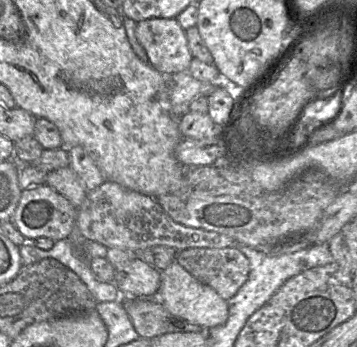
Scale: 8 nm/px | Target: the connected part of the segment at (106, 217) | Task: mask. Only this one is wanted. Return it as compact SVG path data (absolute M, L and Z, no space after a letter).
M105 181L87 192L83 203L78 207L77 226L84 241L96 241L107 248L121 250L142 251L162 245L180 251L194 247L236 247L240 244L229 236L177 223L155 197L129 190L111 181Z

